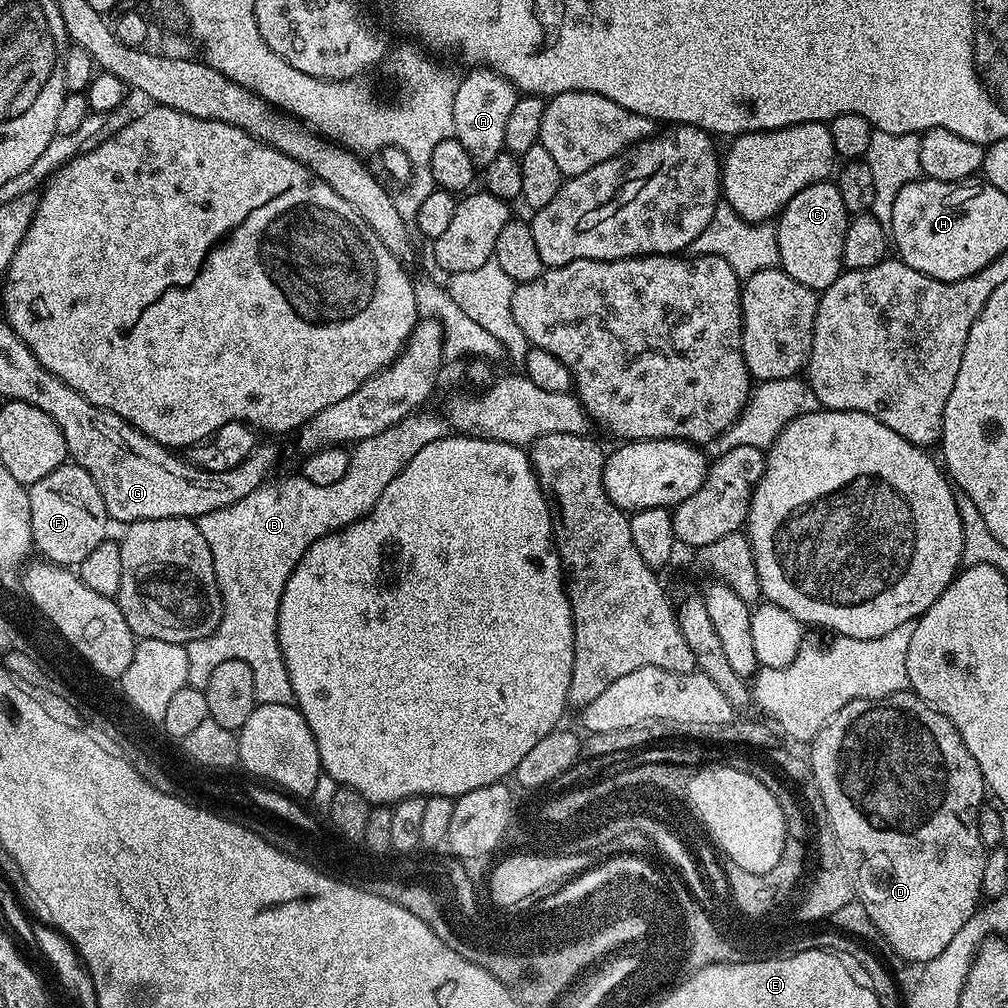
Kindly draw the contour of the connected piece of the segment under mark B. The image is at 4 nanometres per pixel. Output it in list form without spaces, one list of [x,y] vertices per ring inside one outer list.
[[[427,410],[408,415],[400,424],[390,426],[382,434],[374,438],[366,438],[355,445],[350,452],[350,466],[338,482],[331,486],[314,486],[303,474],[290,476],[277,484],[266,482],[258,490],[246,494],[242,502],[234,502],[234,506],[226,506],[222,510],[210,510],[210,514],[195,517],[196,524],[202,530],[202,538],[206,538],[206,546],[210,546],[212,556],[220,556],[220,574],[216,577],[218,590],[222,594],[222,622],[218,622],[218,630],[214,630],[206,638],[191,640],[186,645],[188,653],[188,684],[193,688],[204,688],[210,682],[210,674],[214,674],[214,666],[221,662],[241,660],[250,666],[254,674],[254,694],[257,704],[273,704],[274,706],[295,705],[294,686],[290,686],[290,674],[286,670],[286,662],[282,658],[282,650],[278,642],[278,606],[282,602],[282,592],[286,590],[286,582],[298,562],[323,536],[348,528],[355,520],[360,520],[382,498],[382,490],[398,478],[398,474],[422,450],[422,446],[430,446],[430,442],[445,440],[450,434],[450,425],[443,415],[431,416]]]

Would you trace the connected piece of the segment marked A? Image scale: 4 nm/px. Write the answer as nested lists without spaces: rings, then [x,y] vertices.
[[[476,66],[468,70],[465,76],[459,77],[454,94],[454,139],[462,142],[466,154],[470,154],[470,158],[478,166],[490,163],[494,158],[498,158],[500,152],[505,151],[506,122],[510,122],[510,114],[514,110],[514,102],[517,98],[518,89],[506,77],[499,76],[491,68]]]

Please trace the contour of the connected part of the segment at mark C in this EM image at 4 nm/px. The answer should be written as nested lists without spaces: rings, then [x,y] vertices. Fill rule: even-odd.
[[[821,182],[798,190],[775,221],[779,267],[790,274],[794,282],[802,282],[802,286],[817,290],[829,288],[844,268],[842,242],[846,242],[849,219],[850,214],[846,206],[842,206],[842,194],[838,194],[835,183]]]

